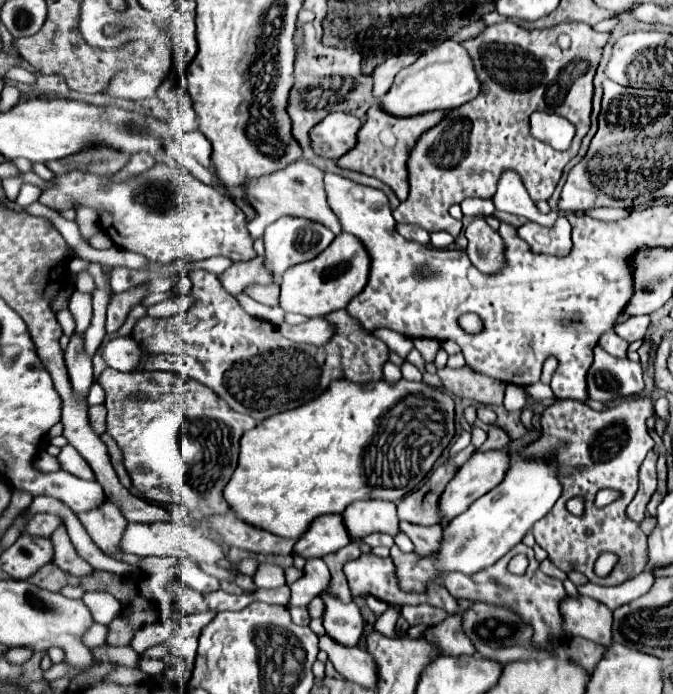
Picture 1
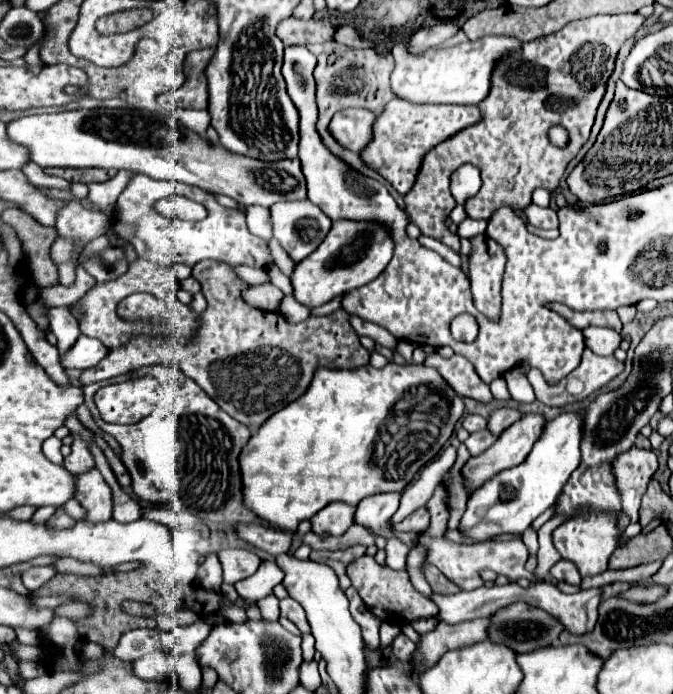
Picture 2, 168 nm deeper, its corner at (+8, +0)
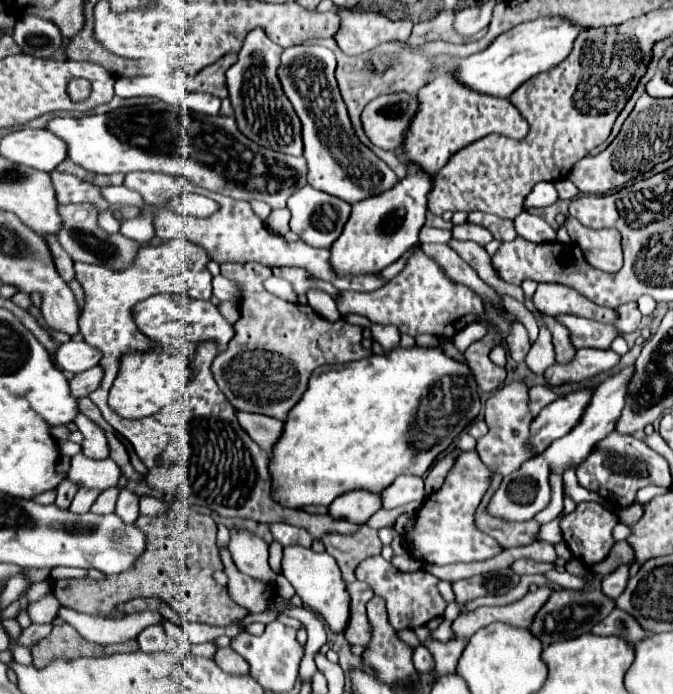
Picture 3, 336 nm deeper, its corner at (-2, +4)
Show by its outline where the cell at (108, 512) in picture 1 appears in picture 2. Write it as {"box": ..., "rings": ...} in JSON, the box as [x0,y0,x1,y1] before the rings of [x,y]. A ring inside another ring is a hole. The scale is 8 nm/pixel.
{"box":[74,469,112,523],"rings":[[[98,469],[76,475],[74,499],[86,509],[84,521],[104,523],[112,517],[112,493],[106,481],[100,477]]]}

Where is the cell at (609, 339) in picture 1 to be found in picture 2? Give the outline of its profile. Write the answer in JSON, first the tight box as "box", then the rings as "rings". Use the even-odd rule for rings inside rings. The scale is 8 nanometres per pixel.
{"box":[582,327,622,355],"rings":[[[586,327],[582,333],[586,339],[586,347],[600,355],[614,355],[622,341],[620,333],[606,327]]]}

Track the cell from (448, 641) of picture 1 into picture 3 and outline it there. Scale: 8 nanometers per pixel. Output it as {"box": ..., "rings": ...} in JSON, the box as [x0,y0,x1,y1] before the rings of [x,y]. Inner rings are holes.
{"box":[602,563,630,599],"rings":[[[626,563],[626,565],[618,567],[614,573],[606,575],[606,581],[602,581],[602,589],[604,589],[604,593],[606,593],[608,597],[614,597],[614,599],[616,599],[616,597],[620,597],[620,595],[624,593],[626,583],[628,583],[628,579],[630,579],[628,571],[630,571],[630,563]]]}

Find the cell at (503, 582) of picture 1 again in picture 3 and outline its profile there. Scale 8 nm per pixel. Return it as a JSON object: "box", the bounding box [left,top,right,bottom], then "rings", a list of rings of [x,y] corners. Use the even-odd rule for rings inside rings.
{"box":[402,451,502,565],"rings":[[[476,451],[462,453],[452,469],[446,475],[442,489],[428,495],[422,507],[416,511],[414,527],[402,535],[406,549],[412,557],[422,563],[434,565],[450,565],[450,563],[470,563],[484,561],[498,555],[502,549],[496,545],[496,539],[482,533],[476,527],[476,507],[480,505],[484,493],[490,487],[490,469],[482,465]]]}

